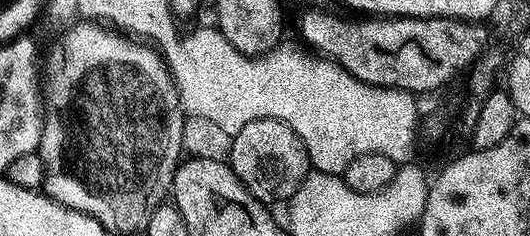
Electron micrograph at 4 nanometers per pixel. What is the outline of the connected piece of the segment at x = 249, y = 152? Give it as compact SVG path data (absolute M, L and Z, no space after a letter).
M258 119L249 121L245 129L241 129L230 140L231 159L229 166L233 169L253 197L264 201L271 199L290 200L292 193L301 185L301 181L309 174L307 150L301 137L289 125L276 119Z

